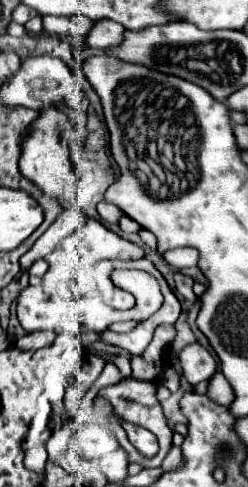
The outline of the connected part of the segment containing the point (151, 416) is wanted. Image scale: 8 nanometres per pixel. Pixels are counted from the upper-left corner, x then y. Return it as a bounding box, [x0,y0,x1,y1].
[99,378,173,468]

